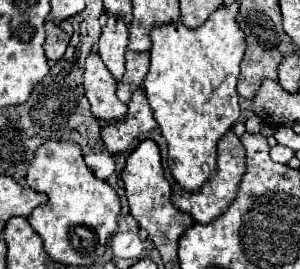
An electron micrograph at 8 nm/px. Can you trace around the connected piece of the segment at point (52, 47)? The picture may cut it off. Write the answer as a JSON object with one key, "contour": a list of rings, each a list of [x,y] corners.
{"contour":[[[53,20],[45,22],[47,40],[45,40],[45,54],[49,60],[59,60],[65,54],[65,48],[69,44],[69,38],[73,34],[73,26],[69,20],[61,22],[59,26],[53,24]]]}

